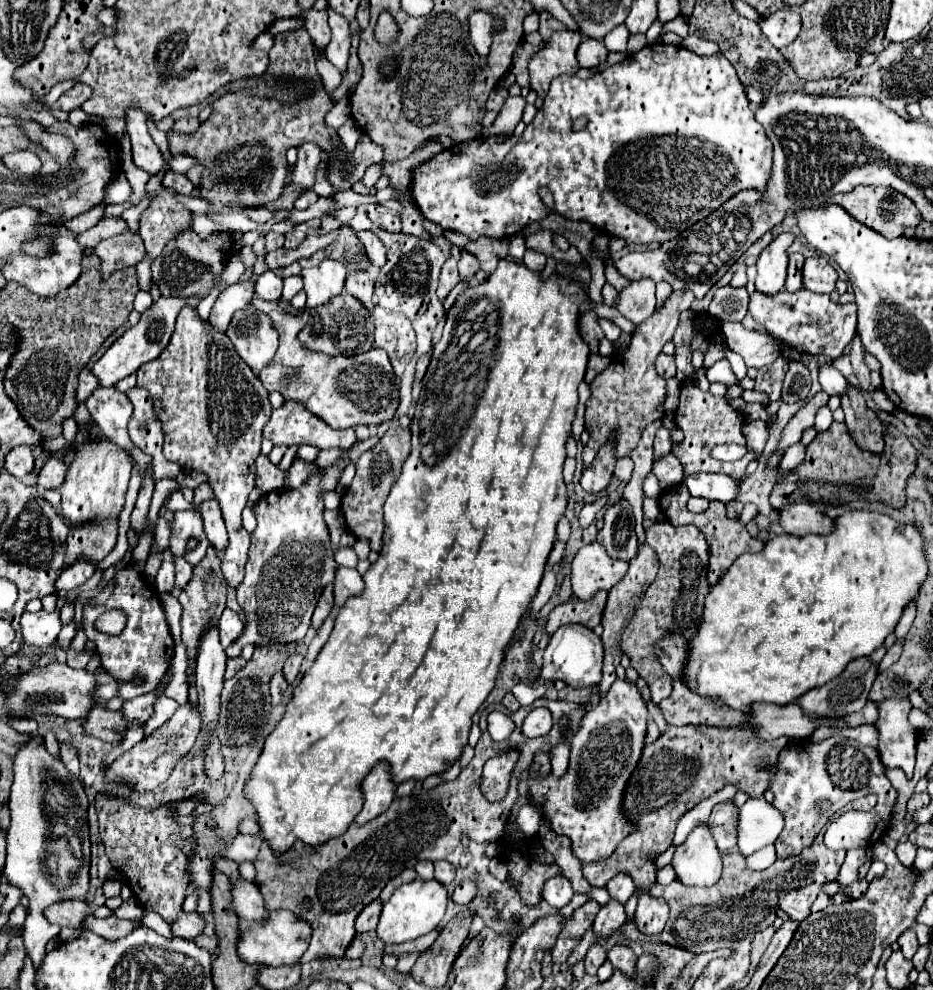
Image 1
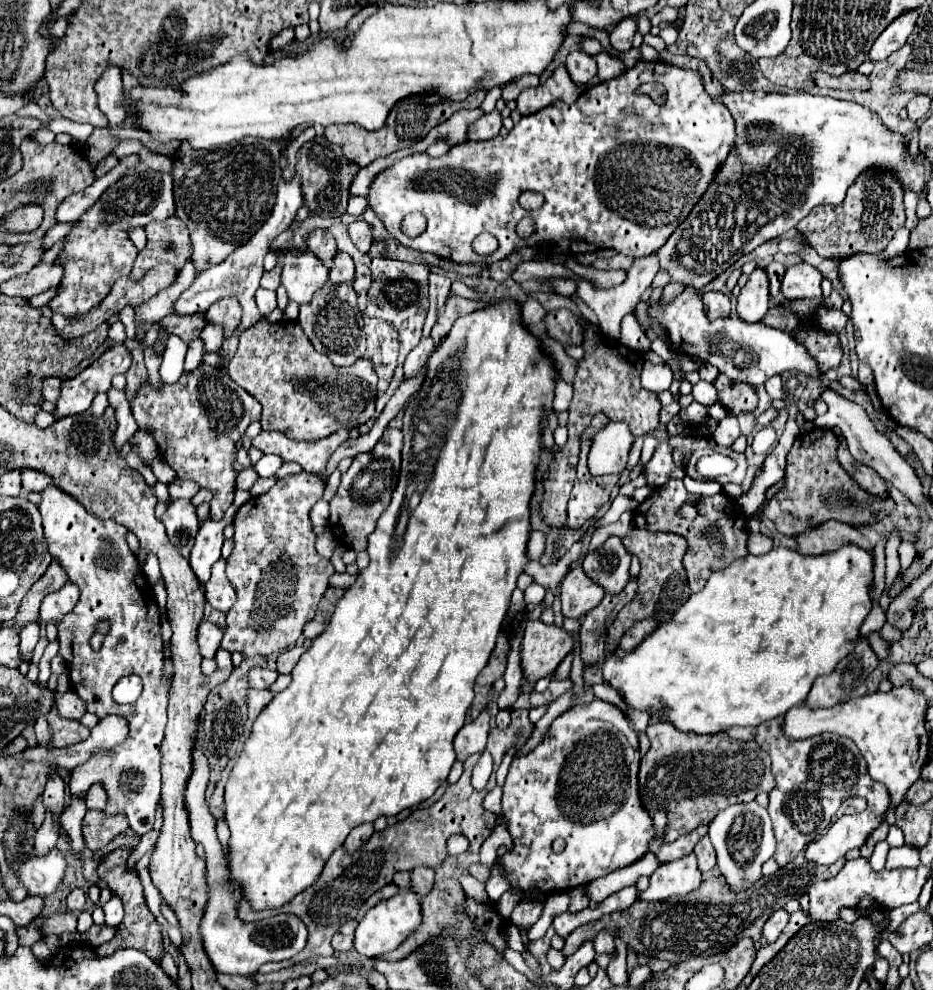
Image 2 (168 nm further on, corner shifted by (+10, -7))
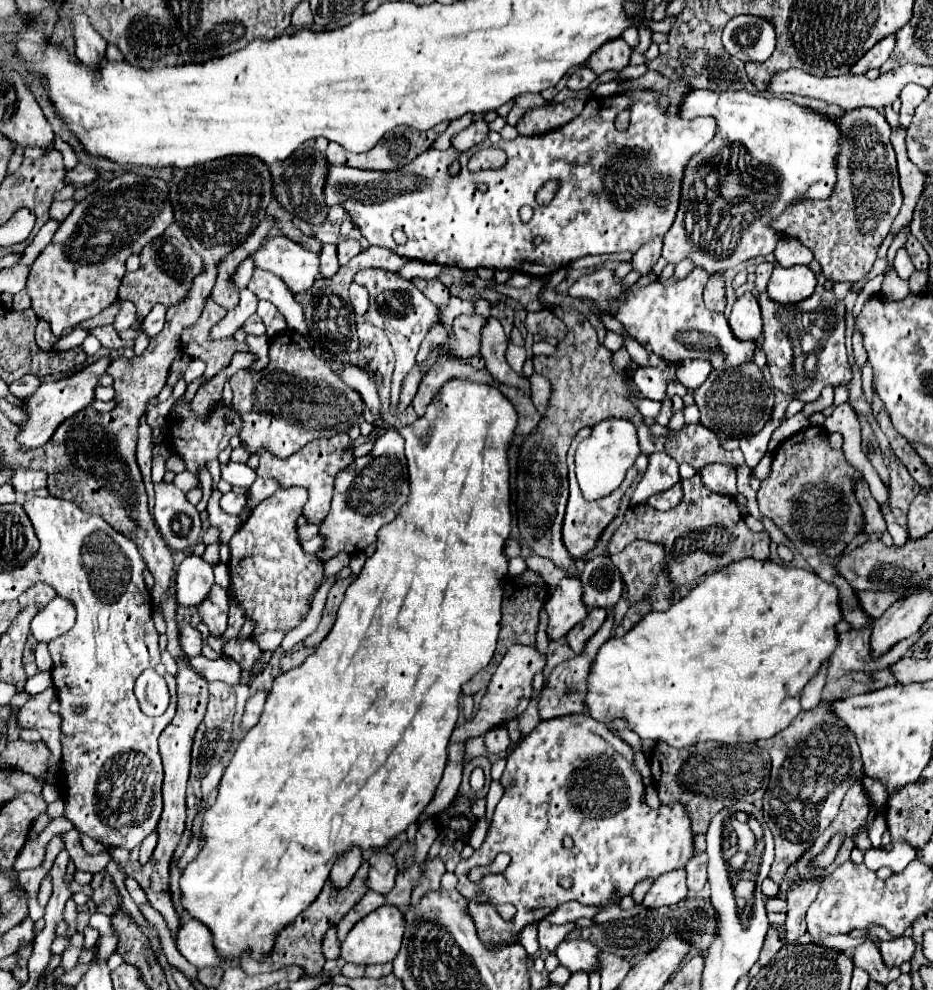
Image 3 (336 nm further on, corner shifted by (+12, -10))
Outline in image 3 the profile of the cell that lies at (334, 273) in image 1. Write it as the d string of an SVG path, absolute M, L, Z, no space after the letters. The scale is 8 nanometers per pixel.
M283 235L269 237L267 243L253 253L255 265L277 275L293 295L309 291L319 279L319 255L303 249L295 241Z

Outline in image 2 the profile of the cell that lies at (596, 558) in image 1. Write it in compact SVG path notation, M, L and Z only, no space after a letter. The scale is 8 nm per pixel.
M573 566L567 572L559 586L559 592L563 616L575 620L587 616L587 612L591 612L605 596L603 590L599 590L599 586L587 578L581 566Z

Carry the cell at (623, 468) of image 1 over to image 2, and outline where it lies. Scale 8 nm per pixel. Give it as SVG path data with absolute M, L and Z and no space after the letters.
M607 422L591 442L587 456L587 468L591 476L619 474L627 466L629 450L635 438L625 422Z

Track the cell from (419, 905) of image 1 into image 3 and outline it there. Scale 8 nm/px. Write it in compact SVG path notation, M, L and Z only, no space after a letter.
M381 905L381 909L375 909L369 913L369 917L363 917L345 937L341 943L341 957L351 963L361 965L373 965L373 963L389 963L397 957L401 941L405 931L405 915L395 905Z

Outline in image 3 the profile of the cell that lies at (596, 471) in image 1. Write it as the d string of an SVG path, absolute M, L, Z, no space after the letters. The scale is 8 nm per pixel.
M583 427L583 429L577 433L577 437L575 437L573 443L571 443L569 457L567 457L567 463L569 463L569 503L567 503L567 513L565 513L565 521L563 521L563 543L565 543L569 555L571 555L573 559L583 557L587 551L591 551L591 549L595 547L597 537L599 537L601 531L609 525L609 521L615 517L615 513L617 513L617 505L619 505L619 499L623 497L625 489L633 483L633 479L635 479L635 475L637 475L635 469L629 469L625 481L621 483L621 487L615 489L609 497L603 497L603 499L599 499L599 501L591 501L591 503L585 501L585 499L583 499L583 493L581 493L579 485L577 485L577 479L575 479L575 475L573 475L573 455L575 455L577 445L579 445L589 433L591 433L591 427Z

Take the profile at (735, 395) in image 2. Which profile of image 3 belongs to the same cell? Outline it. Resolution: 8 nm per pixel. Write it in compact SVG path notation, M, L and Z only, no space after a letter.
M753 363L741 365L737 369L717 371L713 369L707 381L693 393L695 405L701 411L701 423L709 427L719 439L743 439L755 435L769 421L773 411L773 389L771 383L765 381L763 371L759 373Z

